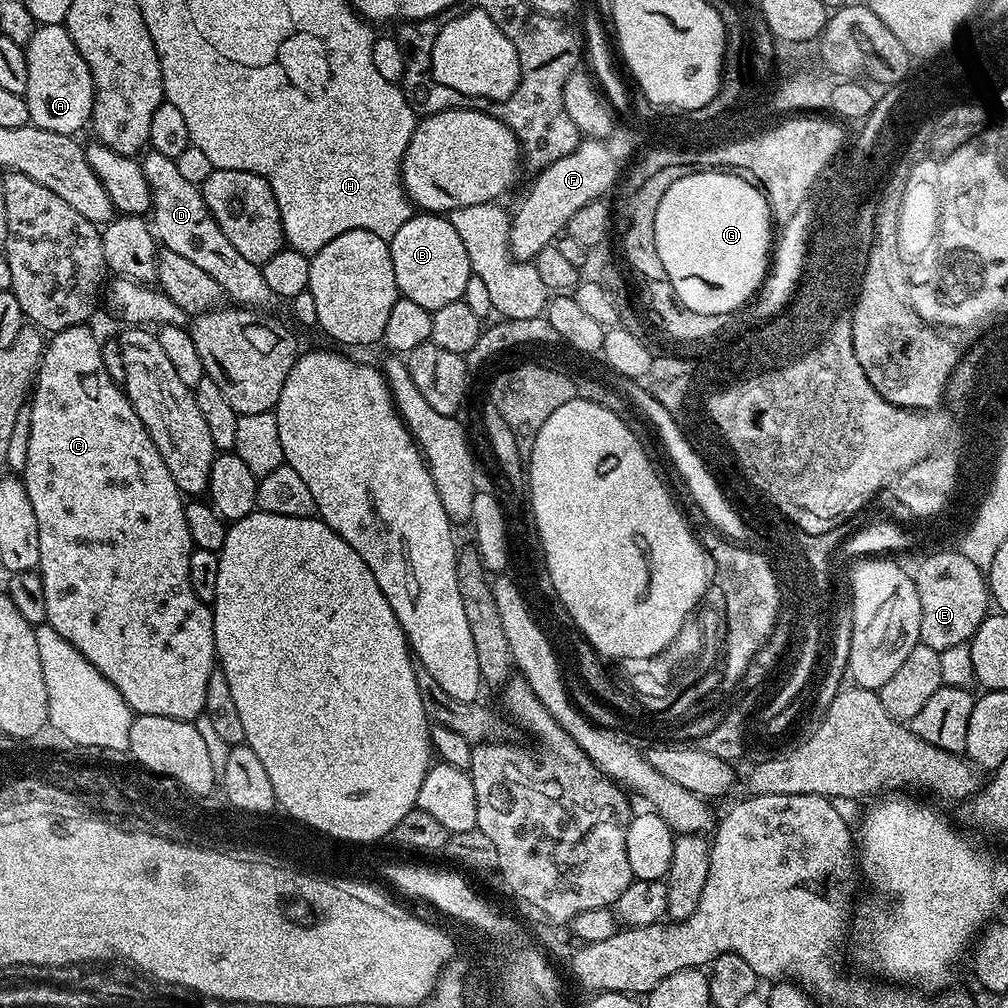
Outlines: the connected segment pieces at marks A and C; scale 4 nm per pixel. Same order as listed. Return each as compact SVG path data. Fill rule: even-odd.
M42 24L25 47L26 67L30 82L26 99L30 121L35 127L54 134L76 136L89 127L94 106L94 78L86 58L78 54L78 46L63 24Z
M88 324L70 326L55 333L47 341L40 368L36 372L34 391L30 396L33 421L30 425L29 453L26 454L22 479L26 494L30 498L30 506L34 506L34 518L38 518L38 571L42 586L46 590L46 624L58 634L62 634L62 638L66 638L70 646L82 653L116 687L118 694L122 694L122 698L136 716L158 714L162 718L195 721L196 717L203 713L206 682L210 682L210 674L217 667L218 661L212 609L198 599L190 586L190 554L194 549L190 530L186 530L186 500L178 490L174 478L170 478L170 470L166 470L166 462L162 462L158 446L154 446L146 426L142 426L142 418L138 418L134 406L128 401L128 395L121 385L114 382L114 378L110 378L106 362L102 362L101 341L96 340L90 329Z

